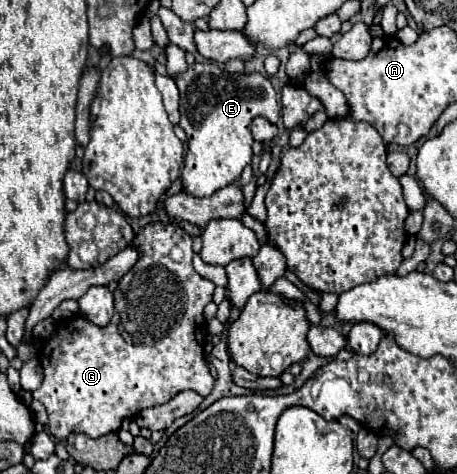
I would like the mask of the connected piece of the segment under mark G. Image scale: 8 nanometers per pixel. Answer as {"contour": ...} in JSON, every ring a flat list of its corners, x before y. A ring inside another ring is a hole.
{"contour":[[161,222,147,224,133,240,133,246,141,250,139,262,119,280,117,286,117,312,107,326,95,326,87,318,71,318,61,322,53,334,57,348,41,350,39,362,43,366,43,384,33,392,49,414,49,434,63,442,71,432,83,432,89,438,101,438,117,432,125,418,137,416,141,410,165,404,183,390,195,390,207,396,215,380,203,358,205,342,205,316,203,308,211,302,215,284,199,276,193,266,191,236,181,228,163,226],[179,246,183,250,183,260,175,262,169,258,171,248]]}

